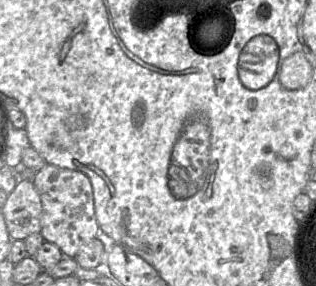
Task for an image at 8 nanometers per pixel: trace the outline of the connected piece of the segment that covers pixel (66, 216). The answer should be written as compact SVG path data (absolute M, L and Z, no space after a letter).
M46 163L41 170L33 174L31 180L42 203L40 232L44 241L56 245L63 257L74 258L82 247L100 233L89 178L82 172Z

